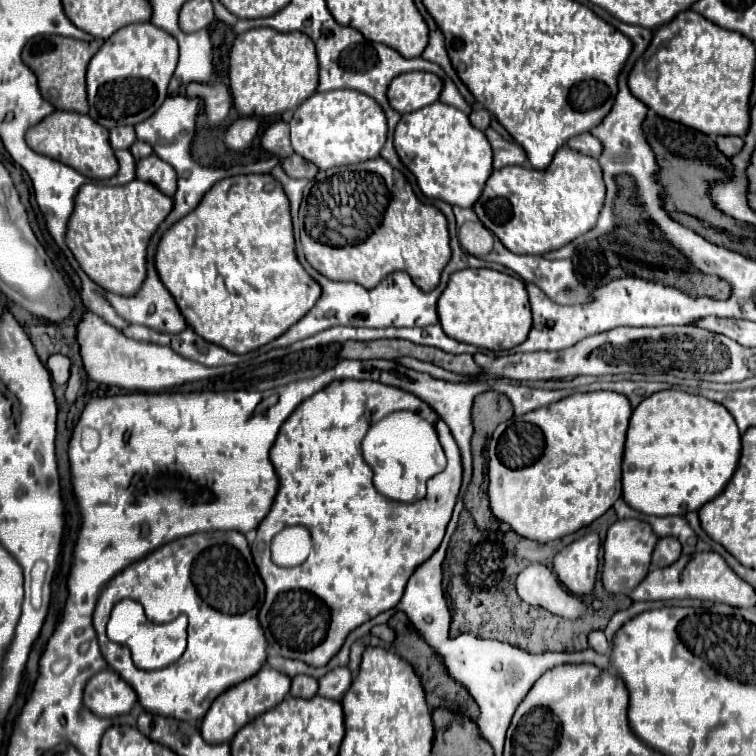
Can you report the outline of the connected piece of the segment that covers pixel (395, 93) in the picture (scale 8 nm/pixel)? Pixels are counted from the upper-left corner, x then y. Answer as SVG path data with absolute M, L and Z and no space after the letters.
M406 72L392 80L388 98L394 110L400 114L416 112L428 104L434 104L442 94L442 80L432 72Z

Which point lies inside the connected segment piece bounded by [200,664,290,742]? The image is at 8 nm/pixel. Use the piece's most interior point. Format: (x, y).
(232, 711)

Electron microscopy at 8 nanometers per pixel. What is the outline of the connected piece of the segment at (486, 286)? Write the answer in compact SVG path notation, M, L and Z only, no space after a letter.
M466 268L454 272L438 300L438 316L442 330L450 338L488 350L510 350L524 342L532 328L526 284L520 278L490 268Z

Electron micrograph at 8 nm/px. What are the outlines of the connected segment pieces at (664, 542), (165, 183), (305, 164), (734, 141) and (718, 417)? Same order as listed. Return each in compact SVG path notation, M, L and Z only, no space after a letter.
M672 536L660 538L654 548L654 554L652 554L652 564L656 568L666 568L666 566L674 564L678 558L680 558L680 542Z
M156 154L142 158L136 162L136 178L142 182L154 184L166 196L174 196L176 192L176 172L174 168L160 160Z
M292 154L288 158L282 160L282 168L286 170L286 174L290 178L314 178L318 174L316 166L312 166L312 162L308 162L306 158L300 158L298 154Z
M720 136L720 138L716 140L716 144L718 144L718 148L720 148L728 158L732 158L736 152L742 150L744 140L738 138L738 136Z
M662 390L638 404L630 418L624 462L622 498L638 512L652 516L684 516L712 502L736 472L742 452L732 414L704 396Z

